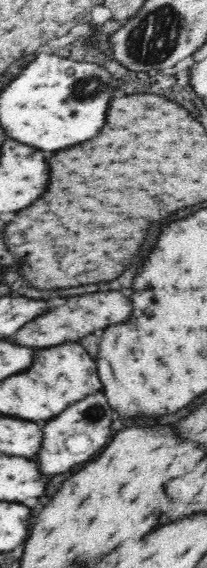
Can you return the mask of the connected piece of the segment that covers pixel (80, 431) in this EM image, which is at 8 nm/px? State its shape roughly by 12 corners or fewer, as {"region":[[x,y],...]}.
{"region":[[102,393],[46,421],[36,457],[52,477],[92,459],[110,437]]}

